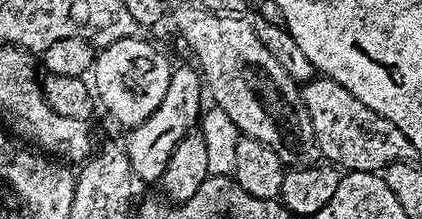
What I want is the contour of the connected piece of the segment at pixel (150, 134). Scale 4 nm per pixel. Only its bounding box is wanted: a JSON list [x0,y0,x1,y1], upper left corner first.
[124,66,204,184]

